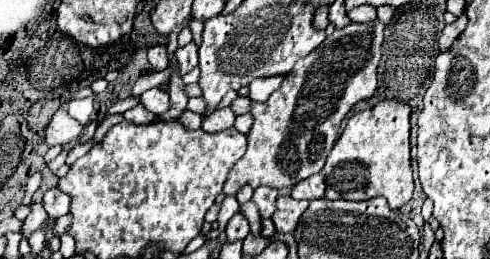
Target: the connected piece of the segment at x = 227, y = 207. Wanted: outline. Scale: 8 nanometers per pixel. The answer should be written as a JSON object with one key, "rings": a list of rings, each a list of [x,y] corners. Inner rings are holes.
{"rings":[[[235,195],[226,196],[218,215],[218,231],[223,232],[226,228],[227,222],[237,213],[240,212],[240,205]]]}

